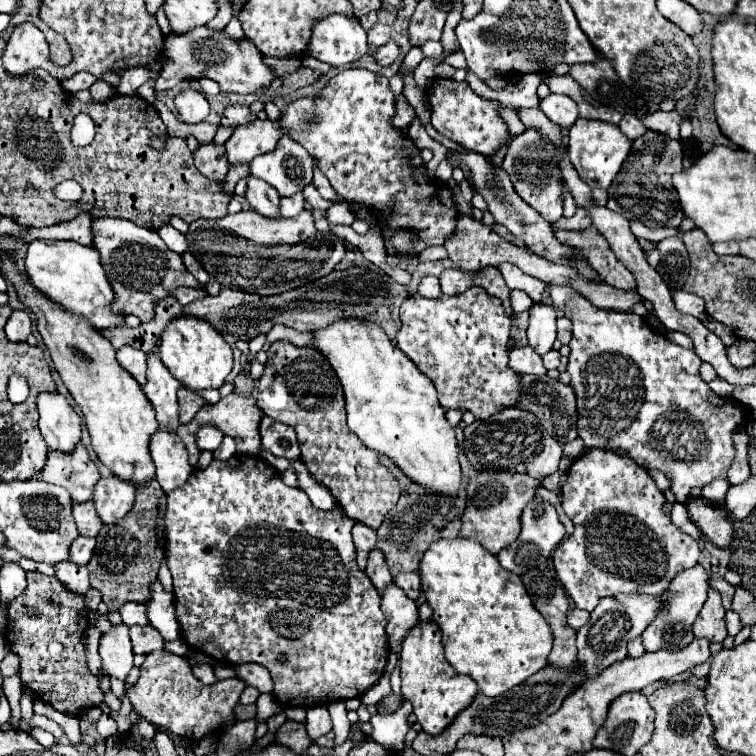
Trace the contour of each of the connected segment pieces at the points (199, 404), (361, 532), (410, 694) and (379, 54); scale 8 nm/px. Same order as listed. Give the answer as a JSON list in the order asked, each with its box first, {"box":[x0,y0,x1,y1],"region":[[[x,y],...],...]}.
[{"box":[178,387,206,425],"region":[[[186,387],[178,389],[178,403],[180,403],[180,423],[182,425],[186,425],[206,405],[206,401],[198,393]]]},{"box":[352,521,376,569],"region":[[[354,521],[352,535],[354,535],[354,545],[356,545],[356,555],[358,555],[356,557],[358,567],[364,569],[368,563],[368,555],[370,555],[372,547],[376,547],[376,531]]]},{"box":[400,621,478,735],"region":[[[420,621],[406,635],[400,653],[400,677],[402,697],[412,703],[414,715],[428,735],[440,735],[478,695],[474,679],[456,673],[454,667],[446,661],[442,633],[434,621]]]},{"box":[374,41,400,65],"region":[[[390,41],[390,43],[382,45],[382,47],[374,53],[374,59],[376,59],[380,65],[392,65],[392,63],[398,59],[398,55],[400,55],[400,47],[398,47],[394,41]]]}]

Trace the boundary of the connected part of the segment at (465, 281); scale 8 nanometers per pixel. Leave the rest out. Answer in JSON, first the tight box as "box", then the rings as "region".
{"box":[440,267,476,295],"region":[[[456,267],[442,271],[440,275],[440,287],[444,295],[458,295],[464,293],[466,289],[470,289],[474,283],[474,275],[476,273],[468,273],[468,271],[460,271]]]}

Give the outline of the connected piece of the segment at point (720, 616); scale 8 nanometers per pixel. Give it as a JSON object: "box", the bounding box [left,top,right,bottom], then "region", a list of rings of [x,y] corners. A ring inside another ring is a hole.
{"box":[692,589,728,643],"region":[[[710,589],[706,603],[692,625],[696,639],[708,639],[710,643],[722,643],[728,635],[726,623],[724,623],[724,613],[726,613],[726,609],[722,607],[720,593],[716,589]]]}

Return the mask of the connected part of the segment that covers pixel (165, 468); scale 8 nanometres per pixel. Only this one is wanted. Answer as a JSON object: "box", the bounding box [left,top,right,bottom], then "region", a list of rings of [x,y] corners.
{"box":[150,429,194,493],"region":[[[160,429],[152,437],[150,453],[156,465],[156,479],[166,493],[182,487],[190,479],[194,469],[188,463],[188,451],[178,435]]]}

